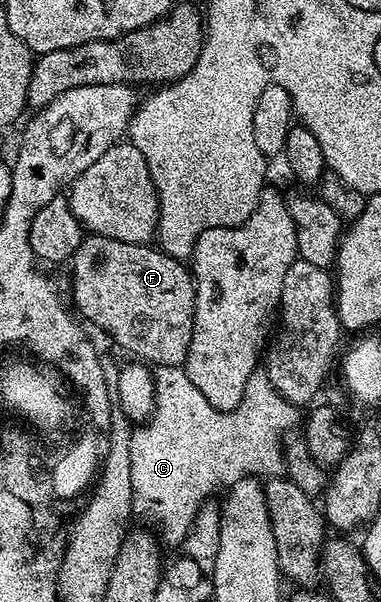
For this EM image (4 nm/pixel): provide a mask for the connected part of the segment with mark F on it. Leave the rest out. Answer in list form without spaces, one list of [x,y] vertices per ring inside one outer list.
[[[89,233],[80,247],[75,250],[70,259],[72,266],[72,298],[80,309],[79,317],[85,323],[91,324],[97,331],[105,330],[118,345],[124,350],[129,350],[132,356],[143,360],[145,363],[157,366],[183,366],[186,360],[186,352],[190,348],[190,336],[194,328],[194,304],[196,303],[196,284],[192,277],[192,271],[181,259],[171,258],[163,250],[152,244],[139,242],[123,242],[117,238],[104,238],[100,234]]]

